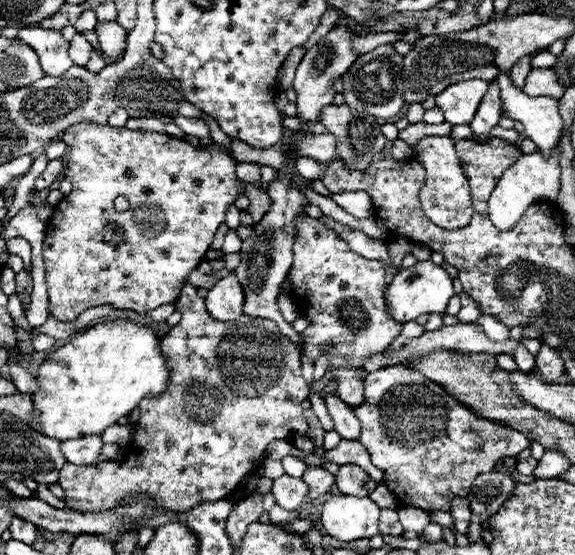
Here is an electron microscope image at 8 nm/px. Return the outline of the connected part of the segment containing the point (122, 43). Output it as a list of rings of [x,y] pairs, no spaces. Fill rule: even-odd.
[[[102,22],[96,26],[96,34],[102,46],[102,52],[110,60],[118,60],[126,50],[126,36],[128,32],[118,22]]]

